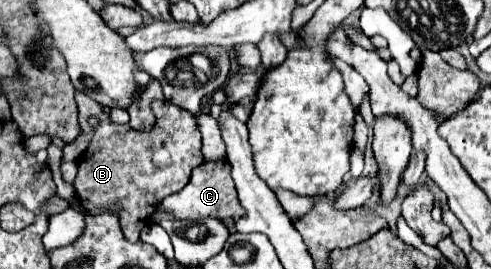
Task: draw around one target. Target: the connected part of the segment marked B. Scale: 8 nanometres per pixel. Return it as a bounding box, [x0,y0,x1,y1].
[74,93,204,241]

